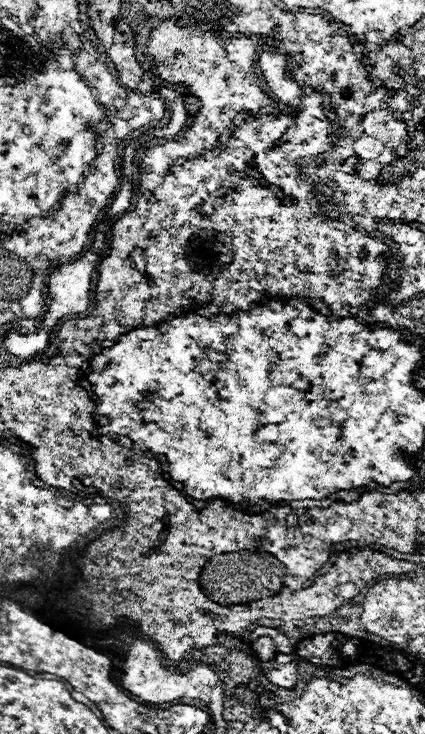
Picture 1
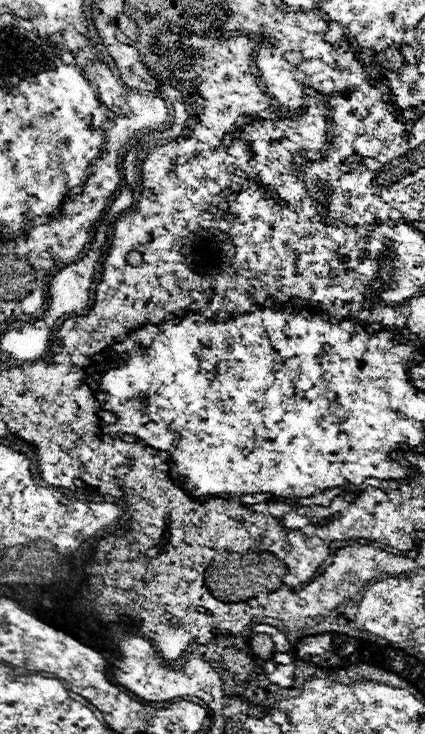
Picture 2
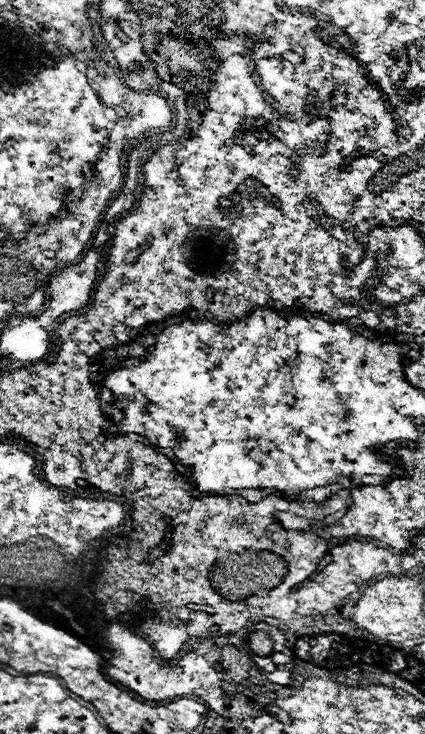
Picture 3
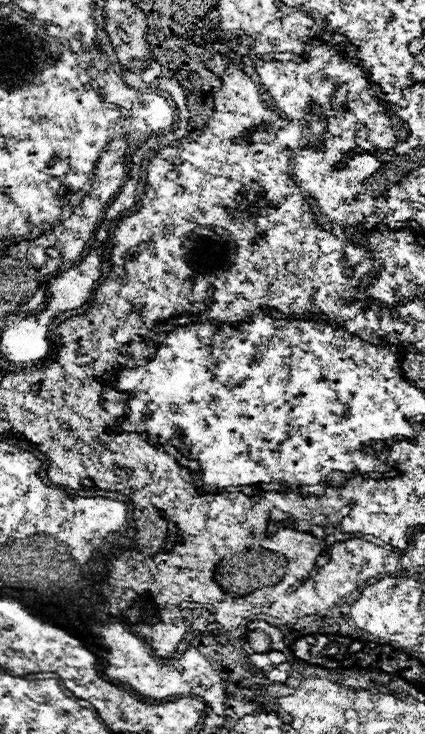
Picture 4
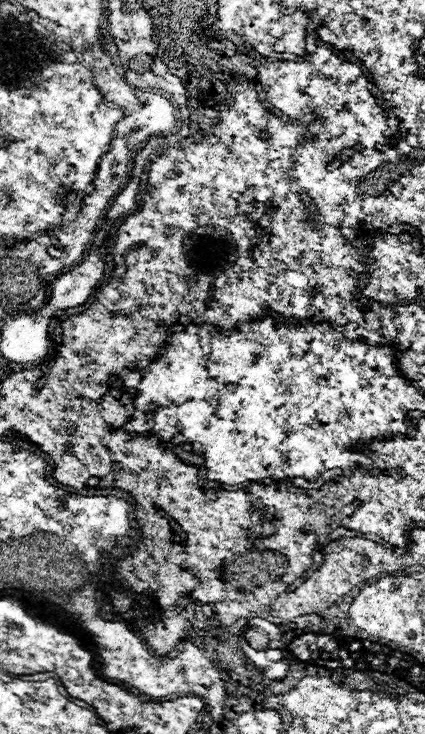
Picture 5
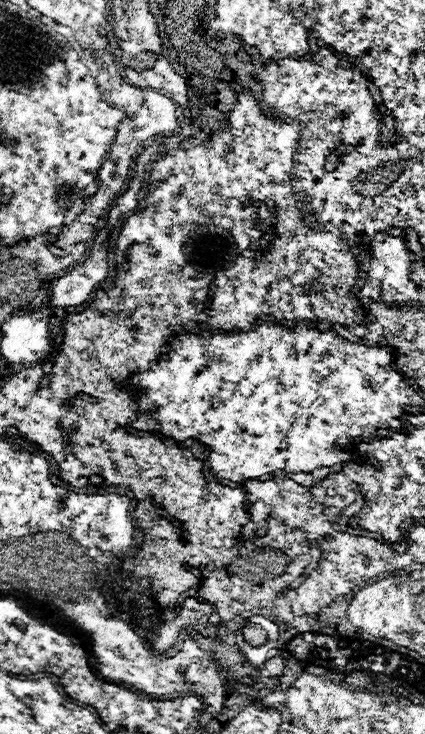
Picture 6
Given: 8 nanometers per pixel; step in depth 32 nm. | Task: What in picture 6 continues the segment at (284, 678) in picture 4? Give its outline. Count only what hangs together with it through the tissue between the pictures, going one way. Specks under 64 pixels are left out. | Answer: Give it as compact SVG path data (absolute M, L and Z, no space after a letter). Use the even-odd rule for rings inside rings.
M274 658L274 660L268 660L264 666L260 666L258 670L262 672L262 676L268 676L268 678L274 678L274 676L282 676L284 674L284 660L282 658Z

